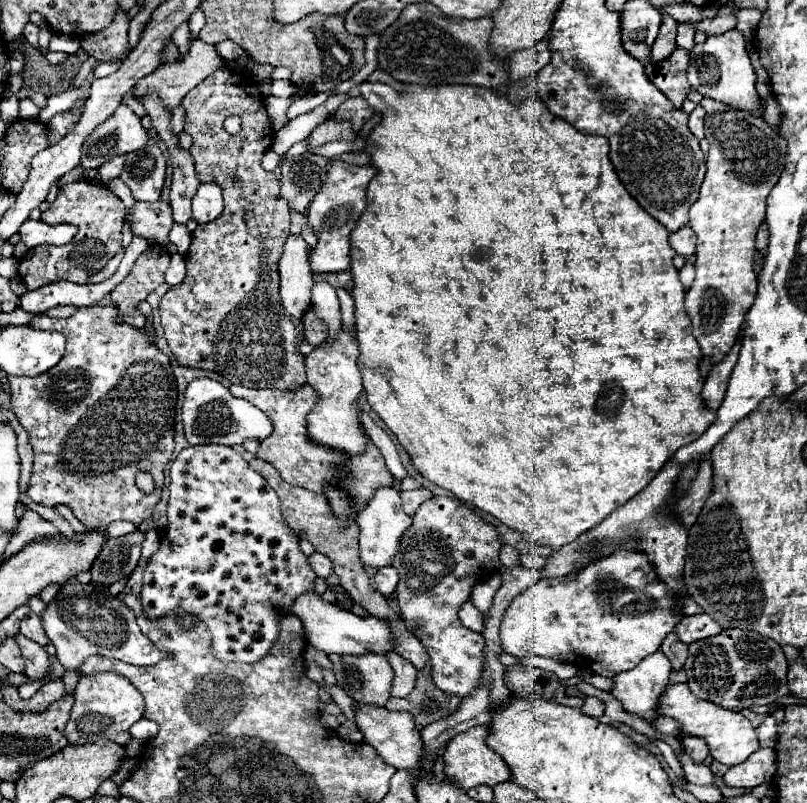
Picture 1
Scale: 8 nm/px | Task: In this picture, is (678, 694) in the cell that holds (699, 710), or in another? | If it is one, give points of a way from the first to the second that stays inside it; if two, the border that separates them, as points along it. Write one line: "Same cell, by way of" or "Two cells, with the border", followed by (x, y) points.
Same cell, by way of (688, 706)

